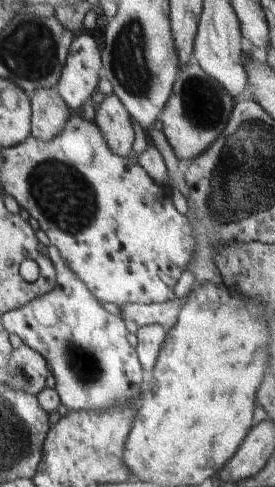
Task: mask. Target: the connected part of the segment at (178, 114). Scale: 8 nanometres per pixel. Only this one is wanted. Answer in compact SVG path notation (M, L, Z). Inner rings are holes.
M193 59L180 71L177 82L173 87L173 94L162 112L161 121L164 131L172 144L179 160L194 160L213 143L228 128L236 106L233 96L223 88L199 62Z

